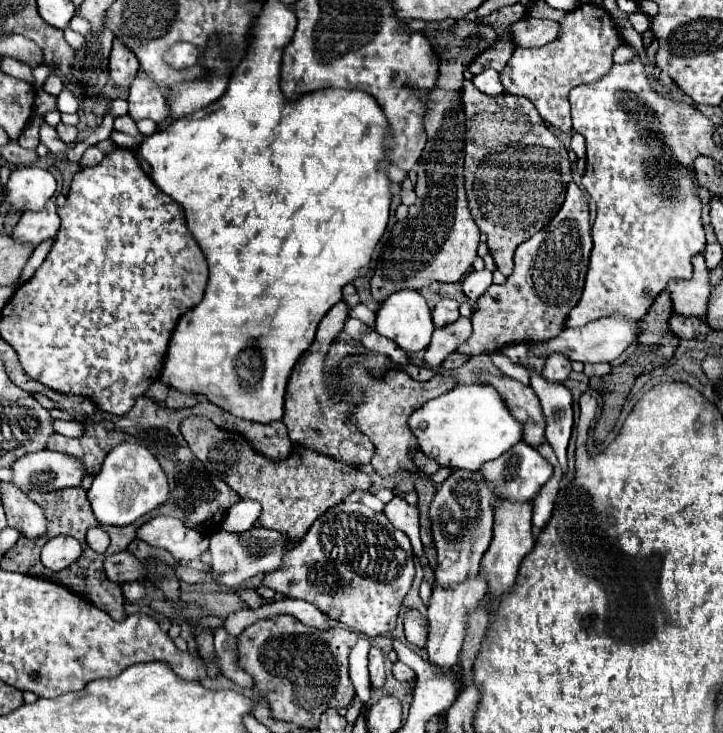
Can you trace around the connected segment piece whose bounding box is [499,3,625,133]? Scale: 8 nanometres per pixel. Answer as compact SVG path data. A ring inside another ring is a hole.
M581 3L575 11L569 11L559 21L559 35L555 41L533 47L533 49L515 49L507 67L499 73L505 93L527 97L541 119L563 133L571 131L571 113L569 113L569 91L583 83L593 83L601 79L613 67L615 47L625 45L619 31L609 17L609 13L593 3Z

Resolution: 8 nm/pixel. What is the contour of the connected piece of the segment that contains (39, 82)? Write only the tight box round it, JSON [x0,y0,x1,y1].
[33,67,55,89]

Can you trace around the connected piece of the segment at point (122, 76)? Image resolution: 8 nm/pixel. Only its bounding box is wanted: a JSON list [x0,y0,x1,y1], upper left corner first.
[109,39,139,85]

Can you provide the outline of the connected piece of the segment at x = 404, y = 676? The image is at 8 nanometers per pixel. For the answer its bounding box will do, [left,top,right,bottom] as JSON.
[393,661,415,683]

